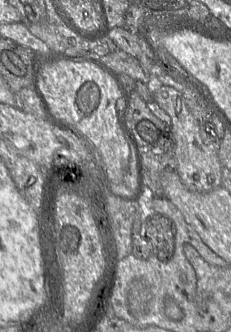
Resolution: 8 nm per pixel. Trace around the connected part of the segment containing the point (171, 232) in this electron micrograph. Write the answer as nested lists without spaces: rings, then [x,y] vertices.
[[[146,211],[145,235],[152,245],[154,255],[161,261],[171,259],[175,248],[175,226],[168,217]]]

